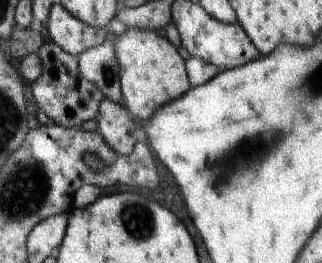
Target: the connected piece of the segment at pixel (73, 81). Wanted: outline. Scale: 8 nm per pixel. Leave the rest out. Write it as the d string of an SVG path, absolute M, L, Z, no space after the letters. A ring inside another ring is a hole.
M53 41L44 42L37 53L41 60L42 74L31 87L40 110L57 125L68 128L78 129L86 120L92 120L97 115L104 96L96 85L92 85L82 76L77 58Z

